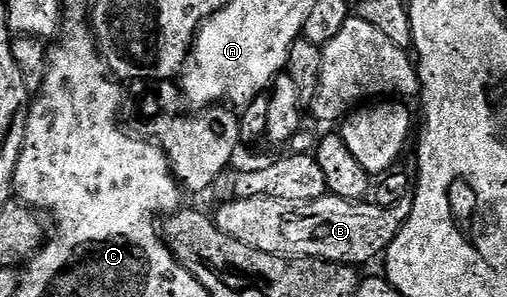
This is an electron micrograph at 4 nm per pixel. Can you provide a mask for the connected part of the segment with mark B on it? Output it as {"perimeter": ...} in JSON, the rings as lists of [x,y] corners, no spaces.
{"perimeter":[[[333,195],[311,201],[242,197],[230,199],[227,205],[220,206],[213,218],[224,235],[232,235],[232,239],[240,239],[240,243],[256,247],[256,251],[268,251],[268,255],[363,267],[385,254],[404,227],[413,206],[410,199],[392,207],[380,207],[366,199],[349,201]]]}

